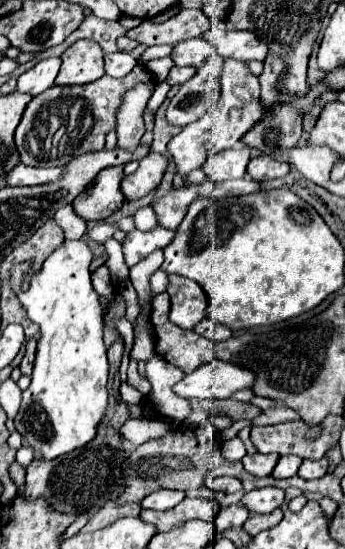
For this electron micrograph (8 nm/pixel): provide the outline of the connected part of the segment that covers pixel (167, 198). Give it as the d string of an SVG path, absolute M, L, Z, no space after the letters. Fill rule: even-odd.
M207 180L205 184L189 184L183 188L173 188L169 194L165 194L163 198L153 202L153 210L157 214L157 222L165 228L177 228L183 220L183 216L187 214L187 208L191 202L195 202L197 196L205 196L205 198L213 198L215 184L211 180Z

